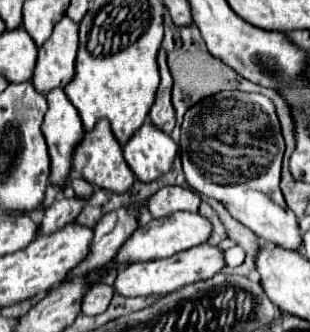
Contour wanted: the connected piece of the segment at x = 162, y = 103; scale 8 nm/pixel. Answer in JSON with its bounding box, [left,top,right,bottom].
[148,48,176,134]

